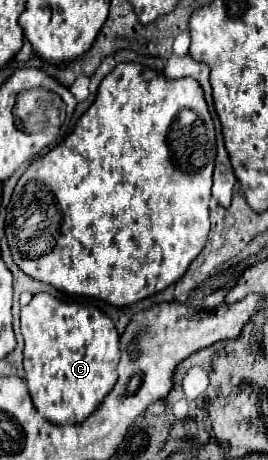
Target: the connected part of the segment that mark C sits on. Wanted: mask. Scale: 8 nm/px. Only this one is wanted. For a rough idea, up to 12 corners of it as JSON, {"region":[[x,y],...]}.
{"region":[[94,305],[22,307],[38,413],[82,423],[118,381],[118,331]]}

